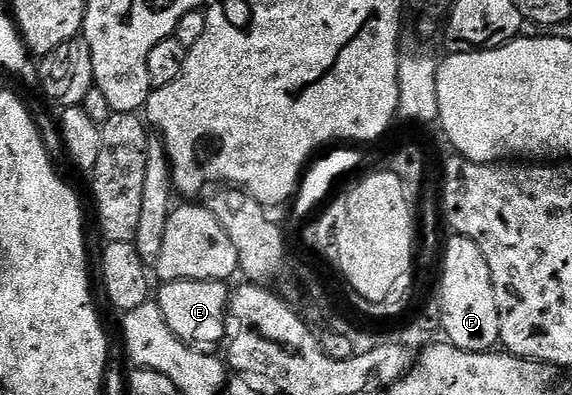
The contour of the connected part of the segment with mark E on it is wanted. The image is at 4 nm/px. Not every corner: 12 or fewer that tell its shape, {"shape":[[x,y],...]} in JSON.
{"shape":[[172,279],[156,304],[180,341],[214,349],[231,288]]}

